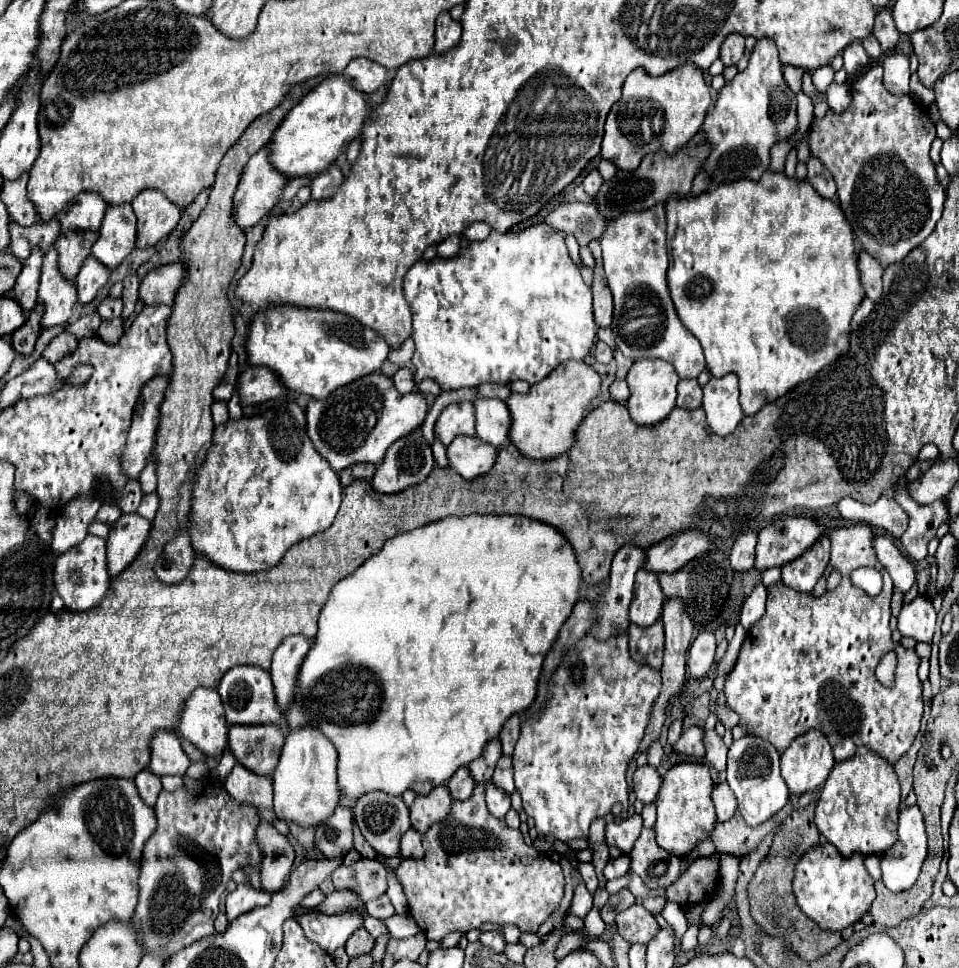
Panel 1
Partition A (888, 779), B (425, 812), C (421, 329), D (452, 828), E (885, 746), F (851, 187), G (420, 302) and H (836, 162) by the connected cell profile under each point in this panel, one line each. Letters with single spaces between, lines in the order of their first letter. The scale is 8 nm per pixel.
A
B
C G
D
E
F H

